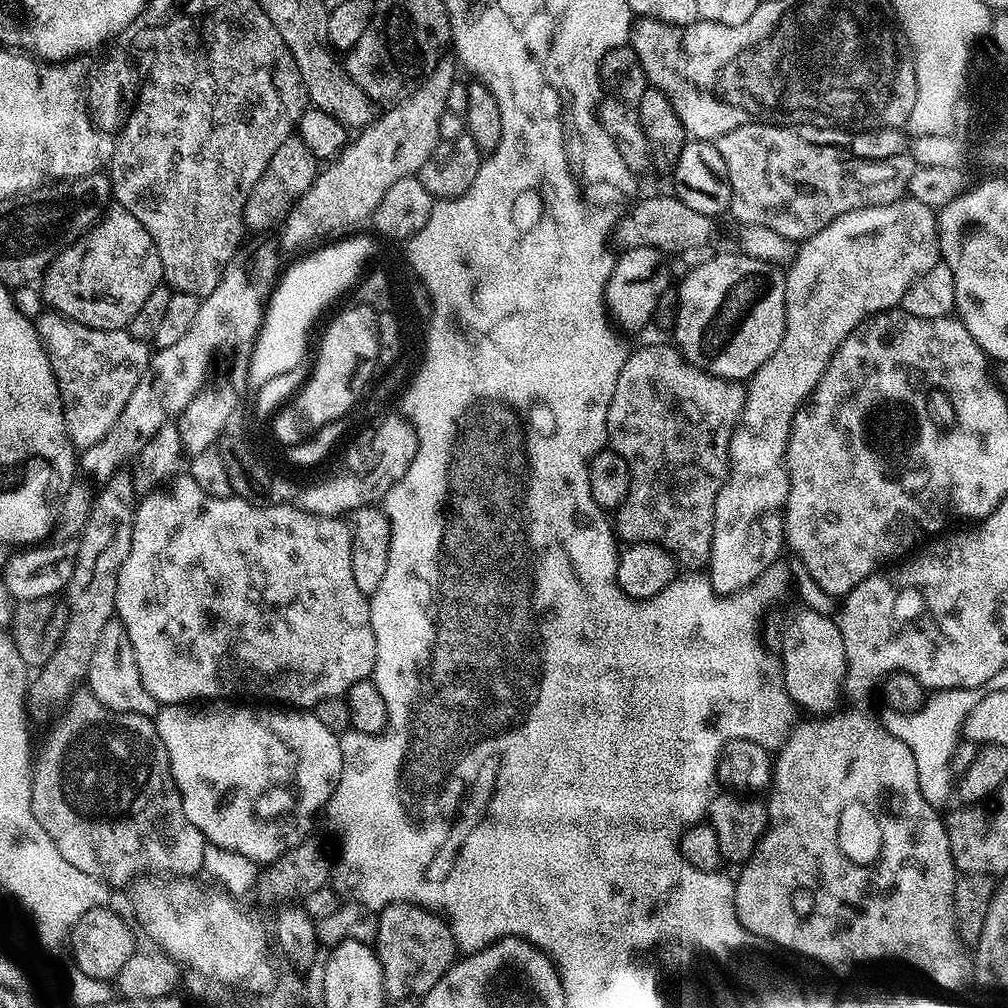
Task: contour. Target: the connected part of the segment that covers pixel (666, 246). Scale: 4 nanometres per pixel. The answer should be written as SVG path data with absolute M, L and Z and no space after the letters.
M675 194L648 196L633 203L628 215L618 225L618 237L625 249L646 246L665 254L679 254L682 250L690 250L690 246L709 243L713 239L712 224L713 217L690 210L690 206L683 204Z

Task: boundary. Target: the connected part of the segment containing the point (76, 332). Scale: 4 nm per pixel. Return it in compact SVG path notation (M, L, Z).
M46 310L35 321L36 332L43 342L50 358L50 366L54 370L54 378L58 382L60 401L64 407L64 425L68 431L68 441L73 449L83 450L94 446L118 422L118 414L122 414L122 406L134 394L134 386L138 386L138 378L148 365L150 348L145 341L134 338L126 330L98 330L76 320L69 320L58 312Z

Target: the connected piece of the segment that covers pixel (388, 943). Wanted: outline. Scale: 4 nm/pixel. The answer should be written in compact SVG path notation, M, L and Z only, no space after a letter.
M387 904L379 909L374 951L384 971L384 990L393 1001L423 998L458 956L452 926L439 911L418 904Z

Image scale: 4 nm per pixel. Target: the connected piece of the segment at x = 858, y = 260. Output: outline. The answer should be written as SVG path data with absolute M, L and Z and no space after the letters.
M901 198L895 200L892 204L883 204L873 208L859 208L853 212L842 214L838 218L834 218L834 222L830 222L830 226L818 230L818 234L814 234L810 239L803 241L795 249L792 263L787 265L786 268L786 314L784 315L782 342L778 346L778 350L774 350L771 358L753 374L751 380L747 381L748 397L744 403L744 412L740 416L740 423L737 424L734 430L732 441L730 442L730 450L728 451L728 478L724 488L714 502L712 553L708 559L706 576L707 579L711 580L712 589L716 591L718 596L735 596L743 588L750 587L771 564L775 564L781 559L780 547L783 549L786 544L783 510L784 503L788 500L788 466L786 457L788 455L788 439L792 433L792 419L808 403L812 391L818 386L818 382L830 362L830 358L836 353L838 346L842 346L842 342L855 328L864 323L869 316L895 309L899 305L900 299L906 294L906 290L910 290L912 283L922 274L926 274L926 270L930 270L930 266L937 264L940 259L940 233L938 231L937 213L933 209L927 208L922 202L911 198Z

